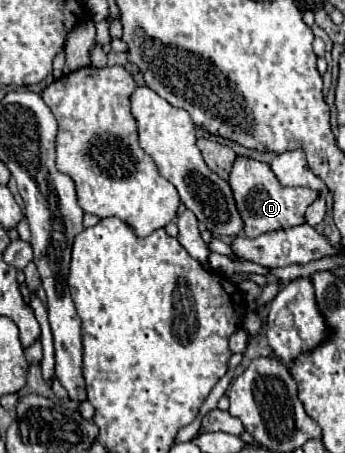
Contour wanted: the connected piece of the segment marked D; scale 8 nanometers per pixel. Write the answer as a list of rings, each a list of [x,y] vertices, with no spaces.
[[[248,157],[236,159],[228,183],[234,191],[236,207],[244,221],[244,237],[258,237],[274,229],[290,229],[306,223],[304,213],[318,199],[318,191],[310,187],[282,187],[266,163]]]

